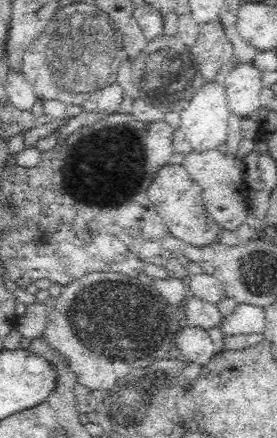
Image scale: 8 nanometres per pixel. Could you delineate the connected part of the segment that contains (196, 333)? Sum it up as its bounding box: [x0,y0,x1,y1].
[174,326,216,365]

